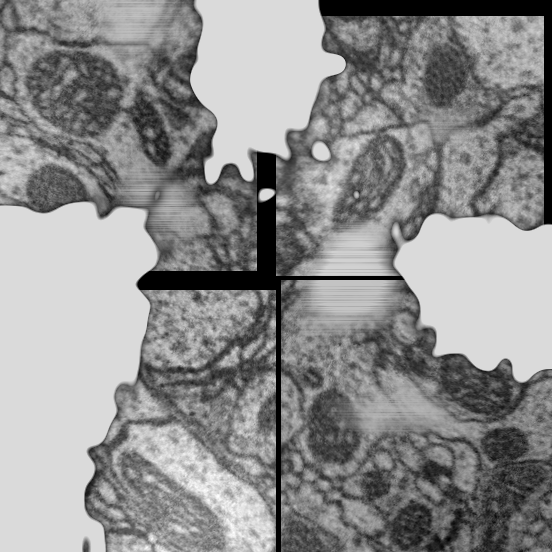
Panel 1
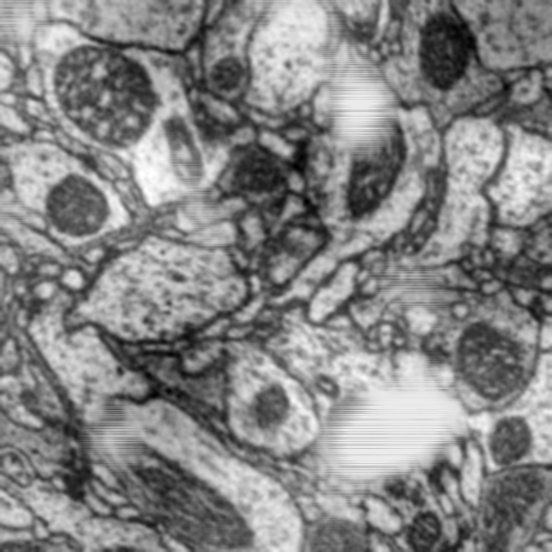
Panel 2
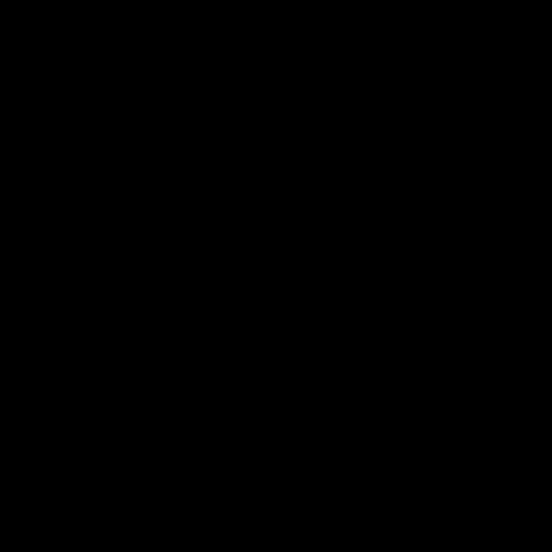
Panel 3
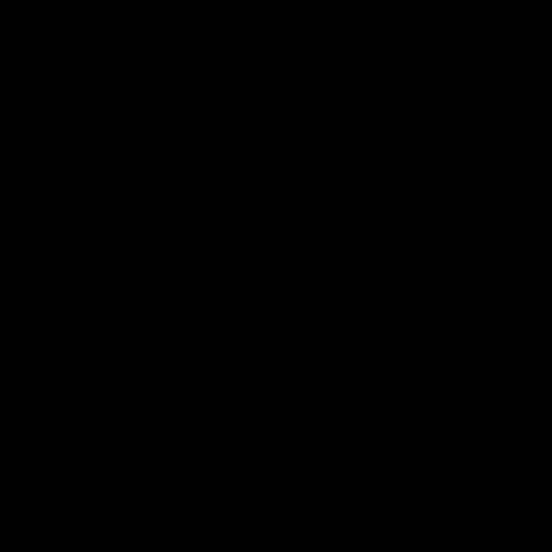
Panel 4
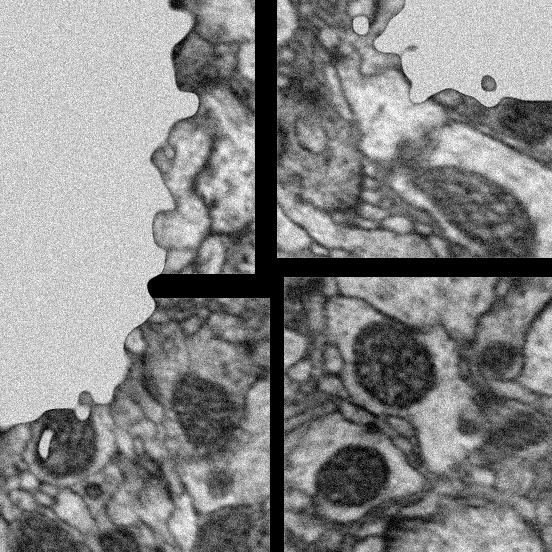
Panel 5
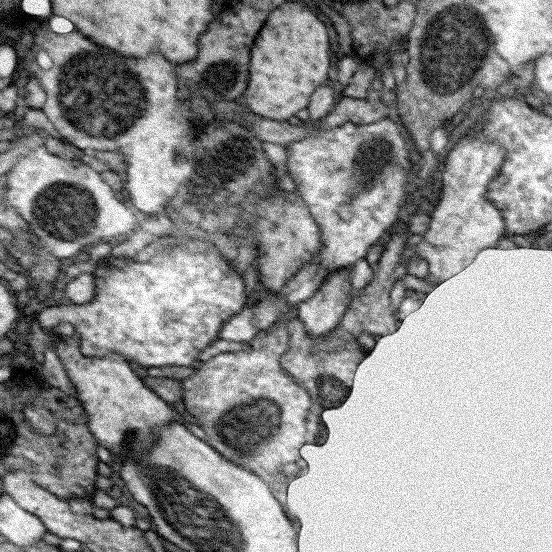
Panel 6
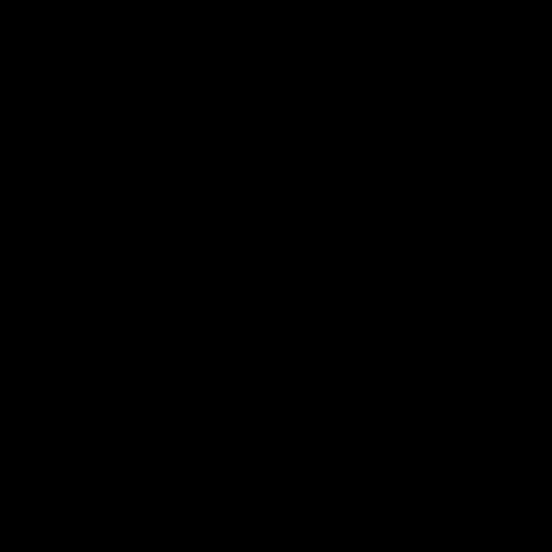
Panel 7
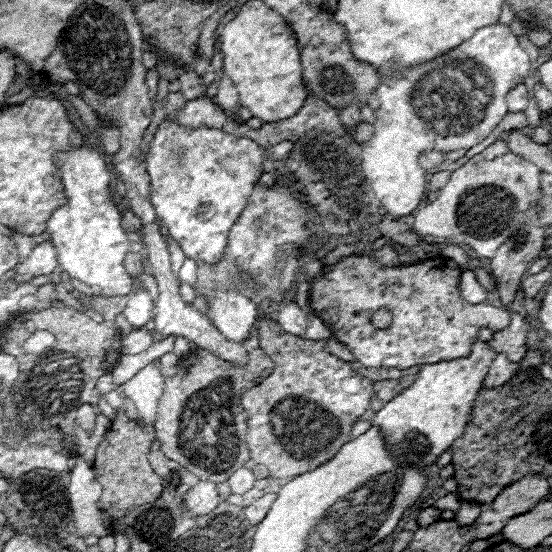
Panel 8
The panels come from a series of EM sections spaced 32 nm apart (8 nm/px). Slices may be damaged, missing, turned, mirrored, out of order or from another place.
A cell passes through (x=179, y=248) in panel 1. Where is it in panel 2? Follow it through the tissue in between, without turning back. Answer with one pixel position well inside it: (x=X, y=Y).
(x=159, y=291)

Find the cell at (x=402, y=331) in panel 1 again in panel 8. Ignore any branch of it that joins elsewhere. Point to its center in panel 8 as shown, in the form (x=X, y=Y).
(x=138, y=306)

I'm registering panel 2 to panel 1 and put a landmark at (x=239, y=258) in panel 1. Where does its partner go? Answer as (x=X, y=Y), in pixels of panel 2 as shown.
(x=261, y=264)

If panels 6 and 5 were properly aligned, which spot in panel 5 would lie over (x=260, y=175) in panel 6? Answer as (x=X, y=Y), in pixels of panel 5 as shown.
(x=549, y=444)

